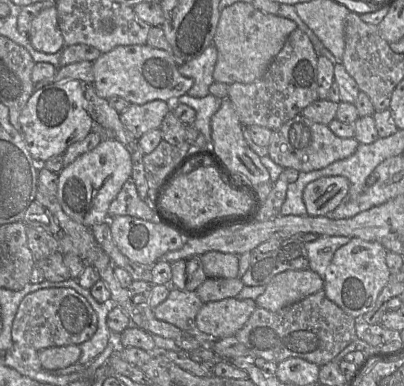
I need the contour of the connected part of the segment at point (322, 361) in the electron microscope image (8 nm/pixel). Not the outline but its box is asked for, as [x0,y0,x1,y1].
[234,290,358,366]

